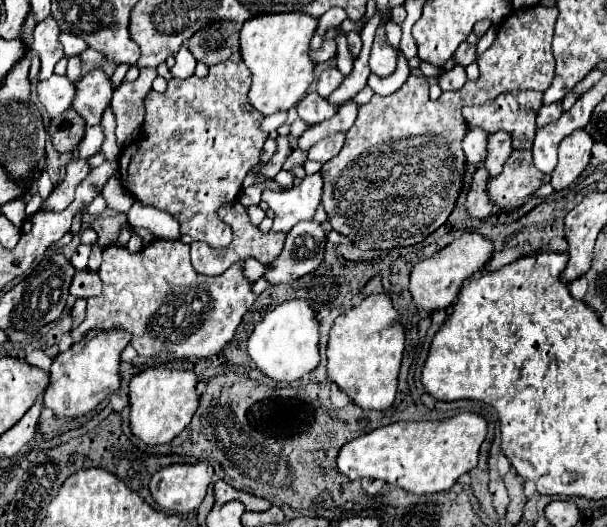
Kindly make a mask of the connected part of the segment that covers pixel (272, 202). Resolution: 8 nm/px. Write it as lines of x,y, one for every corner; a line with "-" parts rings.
319,172
305,176
297,186
293,186
287,192
265,190
263,200
275,212
271,230
289,232
295,226
295,222
311,220
315,208
321,204
321,194
323,194
323,178

